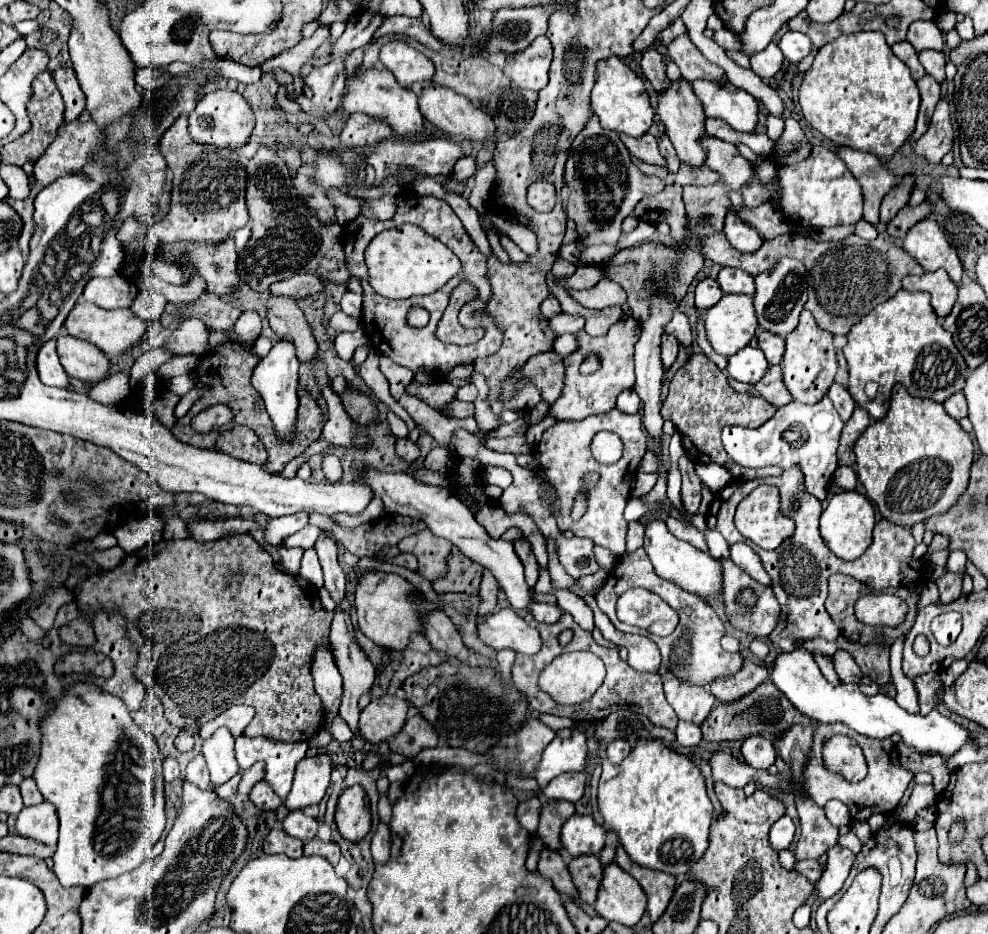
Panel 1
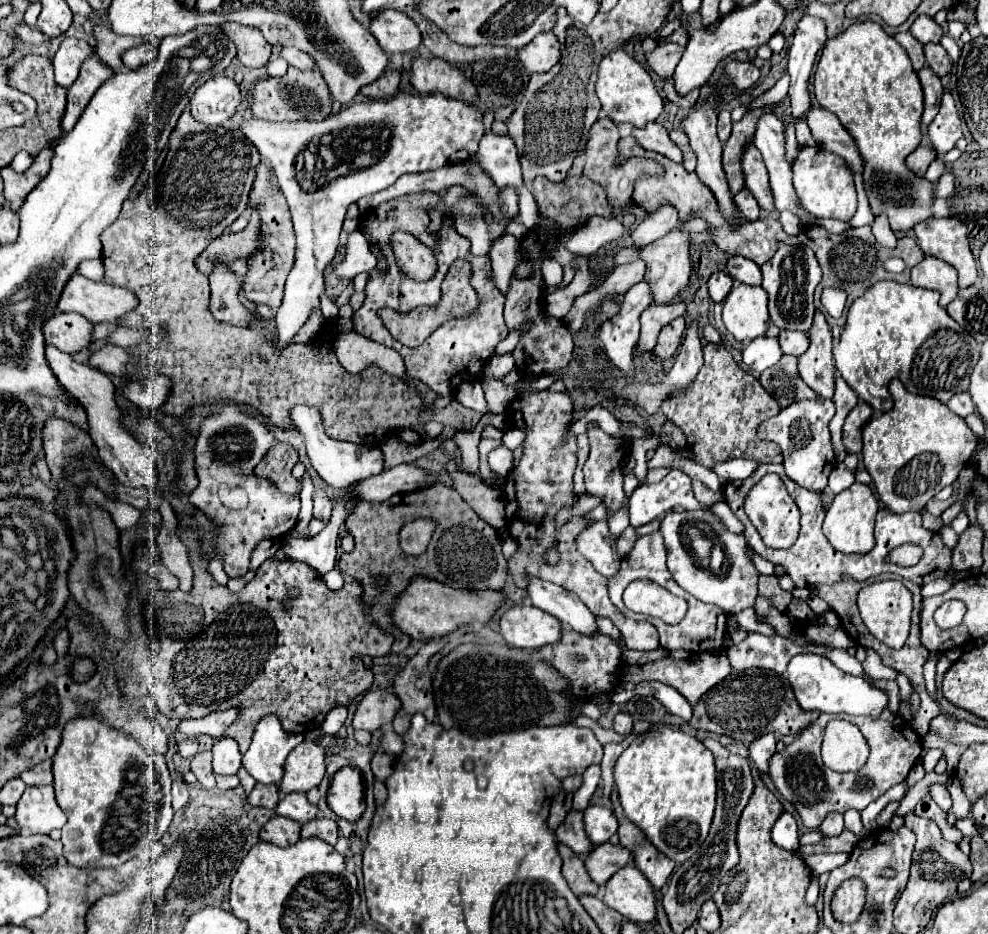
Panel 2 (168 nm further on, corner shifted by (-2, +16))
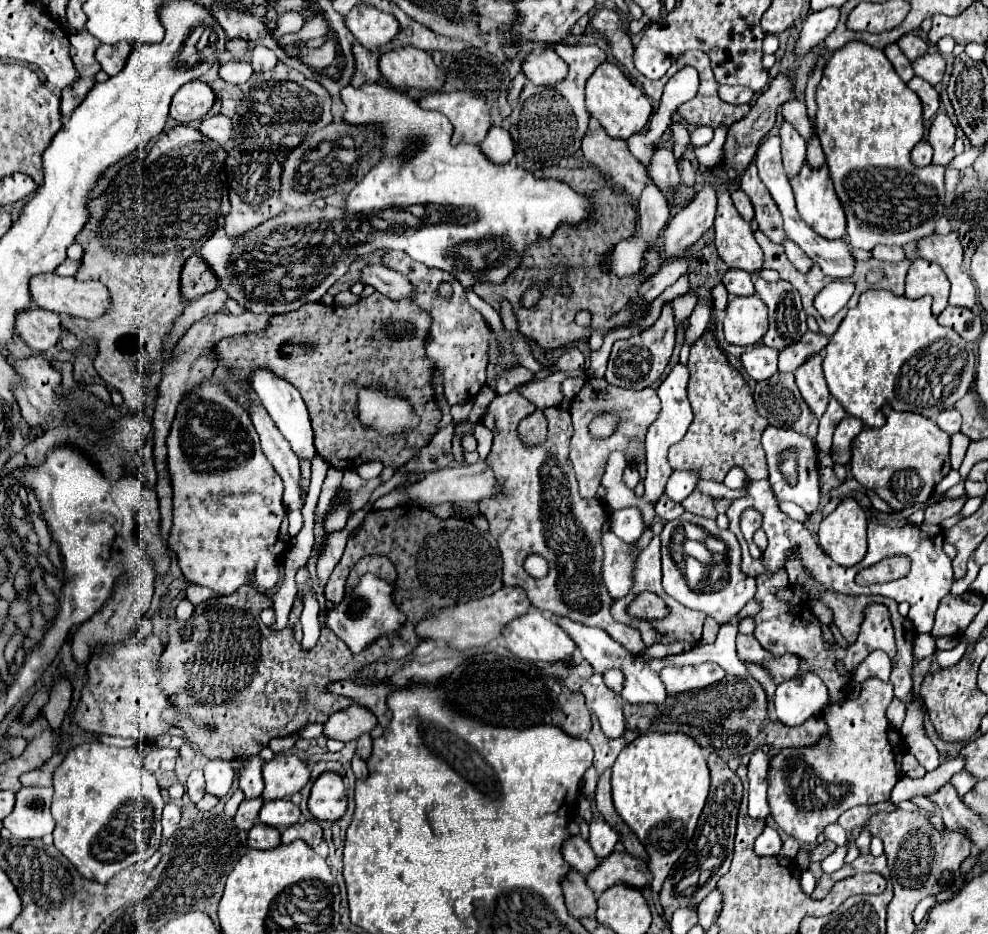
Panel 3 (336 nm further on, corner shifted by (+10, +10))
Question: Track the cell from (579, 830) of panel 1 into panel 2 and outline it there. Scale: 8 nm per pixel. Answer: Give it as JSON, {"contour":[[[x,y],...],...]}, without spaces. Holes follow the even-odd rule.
{"contour":[[[588,806],[584,810],[584,824],[586,824],[586,834],[594,844],[604,844],[608,842],[616,830],[618,830],[618,820],[610,808],[602,806]]]}

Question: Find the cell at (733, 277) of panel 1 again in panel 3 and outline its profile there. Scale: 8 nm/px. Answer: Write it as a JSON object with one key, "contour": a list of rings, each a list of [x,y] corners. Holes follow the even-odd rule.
{"contour":[[[730,268],[724,278],[722,278],[722,284],[726,286],[726,290],[732,294],[732,296],[750,296],[754,294],[754,284],[752,284],[752,276],[744,270],[736,270],[736,268]]]}

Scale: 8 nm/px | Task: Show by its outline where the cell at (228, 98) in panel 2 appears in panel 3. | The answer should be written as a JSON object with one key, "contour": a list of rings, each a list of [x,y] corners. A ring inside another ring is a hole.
{"contour":[[[194,80],[182,86],[178,94],[174,94],[170,116],[182,124],[200,122],[208,114],[208,110],[214,106],[214,102],[216,102],[214,90],[208,84]]]}

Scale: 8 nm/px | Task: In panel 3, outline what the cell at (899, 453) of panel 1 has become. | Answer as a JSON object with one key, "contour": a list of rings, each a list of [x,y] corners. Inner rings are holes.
{"contour":[[[884,406],[886,424],[882,428],[864,428],[852,442],[850,472],[868,490],[874,490],[896,512],[926,502],[936,484],[952,470],[950,436],[936,422],[914,412],[896,412]]]}

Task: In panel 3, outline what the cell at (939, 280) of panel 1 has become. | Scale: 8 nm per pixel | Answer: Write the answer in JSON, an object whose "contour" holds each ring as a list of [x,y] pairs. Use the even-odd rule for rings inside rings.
{"contour":[[[914,260],[906,276],[906,298],[922,298],[930,294],[934,298],[932,314],[938,316],[948,306],[950,282],[938,264],[928,260]]]}

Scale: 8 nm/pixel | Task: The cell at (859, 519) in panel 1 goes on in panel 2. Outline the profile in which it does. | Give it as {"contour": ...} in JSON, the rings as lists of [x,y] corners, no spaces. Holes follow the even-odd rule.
{"contour":[[[854,482],[848,490],[840,492],[830,510],[826,512],[826,520],[824,520],[824,534],[828,538],[828,542],[844,554],[866,554],[874,548],[874,518],[879,511],[879,502],[872,494],[870,486]]]}

